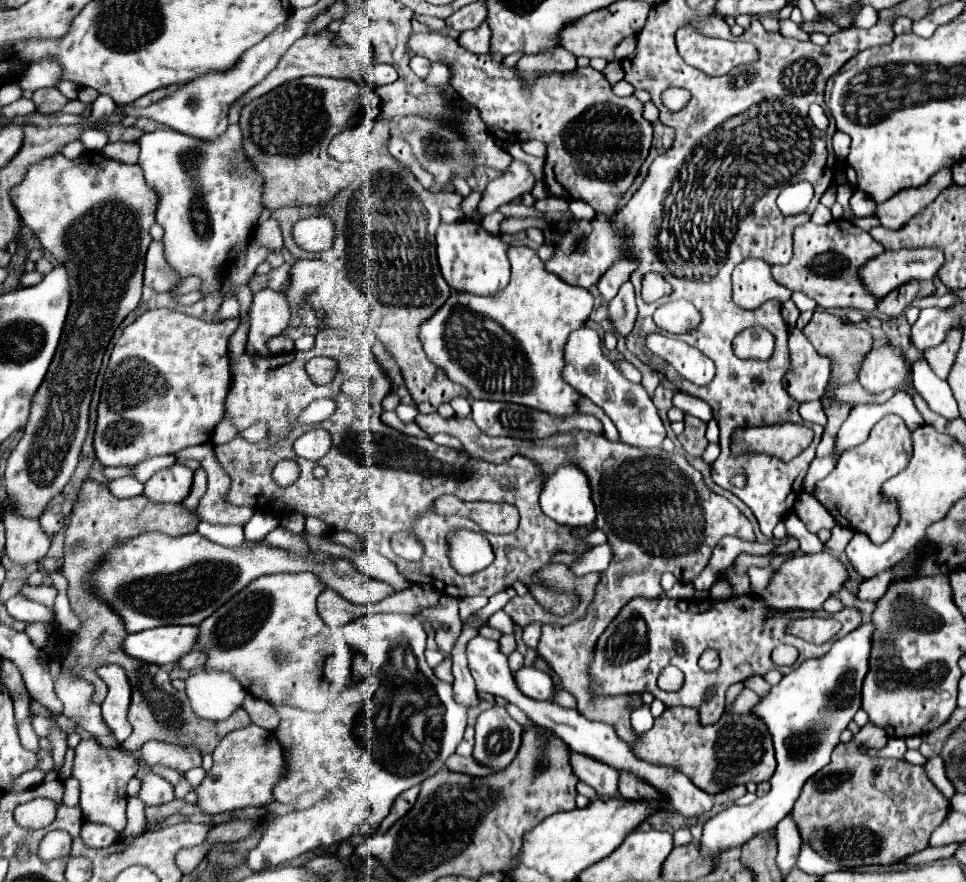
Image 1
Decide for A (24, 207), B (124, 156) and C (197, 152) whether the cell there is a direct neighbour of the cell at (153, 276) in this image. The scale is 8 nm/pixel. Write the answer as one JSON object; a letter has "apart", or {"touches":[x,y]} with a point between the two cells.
{"A":{"touches":[144,262]},"B":"apart","C":{"touches":[169,262]}}

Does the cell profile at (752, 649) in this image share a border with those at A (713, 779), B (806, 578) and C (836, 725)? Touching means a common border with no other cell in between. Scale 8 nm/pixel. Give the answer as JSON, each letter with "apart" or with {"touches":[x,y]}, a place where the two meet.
{"A":{"touches":[698,713]},"B":{"touches":[765,602]},"C":{"touches":[814,657]}}

